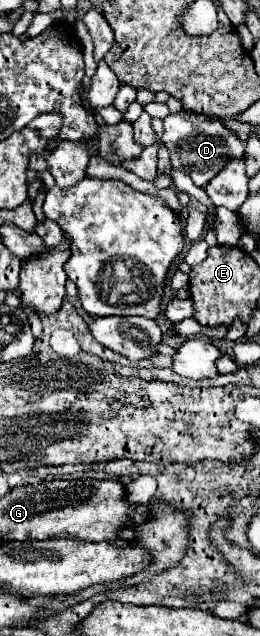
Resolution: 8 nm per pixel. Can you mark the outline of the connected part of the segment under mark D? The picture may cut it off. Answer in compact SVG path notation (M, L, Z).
M190 110L168 114L164 118L162 142L170 152L172 168L188 174L196 186L206 186L228 162L242 158L244 154L244 142L238 138L238 134L230 132L224 124L220 124L220 120L192 114Z

